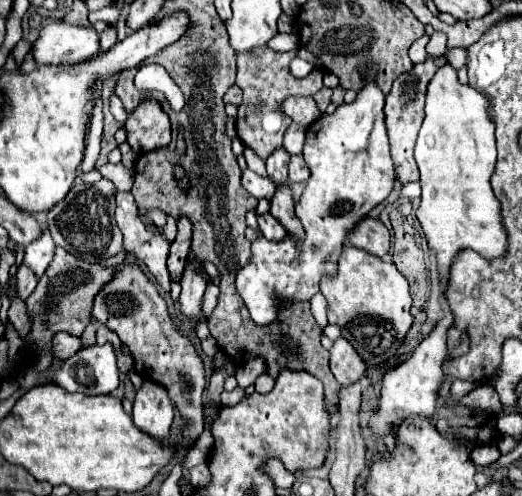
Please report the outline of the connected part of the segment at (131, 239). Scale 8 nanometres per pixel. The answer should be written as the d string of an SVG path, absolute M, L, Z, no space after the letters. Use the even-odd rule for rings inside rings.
M117 192L115 220L123 234L123 248L129 254L133 254L139 262L143 262L155 276L157 284L165 292L169 292L171 278L165 264L169 256L169 242L161 238L159 228L149 230L143 222L139 222L137 206L131 192Z

